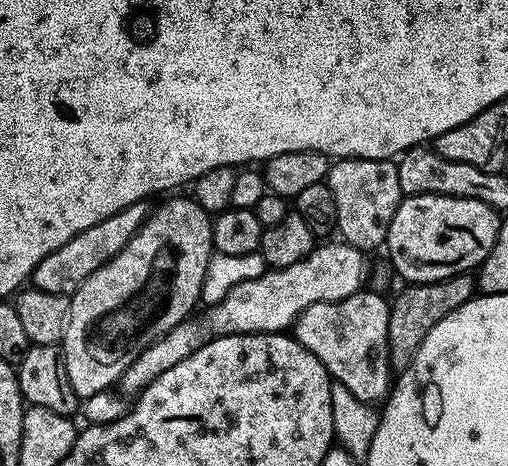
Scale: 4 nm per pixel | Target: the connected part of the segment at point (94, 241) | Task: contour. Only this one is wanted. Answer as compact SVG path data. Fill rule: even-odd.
M148 203L132 204L119 210L119 214L111 214L111 218L103 218L103 222L95 222L95 226L83 230L83 234L75 234L71 242L59 246L59 250L51 250L51 254L47 254L47 258L43 258L43 262L35 266L31 277L32 287L47 294L72 296L75 290L79 290L79 286L83 286L83 282L87 282L87 278L91 278L91 274L95 274L95 270L99 270L99 266L115 258L115 254L119 254L119 250L123 250L123 246L131 242L150 211Z

